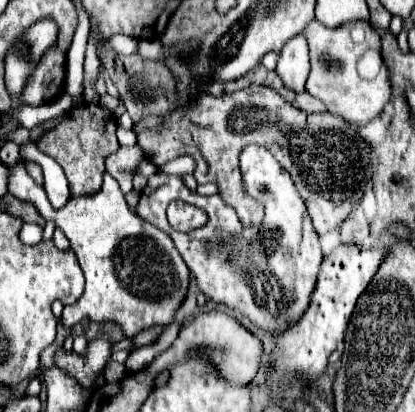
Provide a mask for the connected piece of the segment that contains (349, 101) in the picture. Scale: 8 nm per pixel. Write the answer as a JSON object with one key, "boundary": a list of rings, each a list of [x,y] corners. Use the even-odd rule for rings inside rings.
{"boundary":[[[312,20],[304,28],[304,36],[310,48],[310,74],[306,80],[306,90],[314,98],[322,100],[332,114],[344,118],[346,122],[364,126],[376,118],[392,94],[388,70],[380,54],[378,30],[362,20],[348,22],[338,28],[326,28]],[[374,94],[378,94],[378,106],[374,106]]]}

